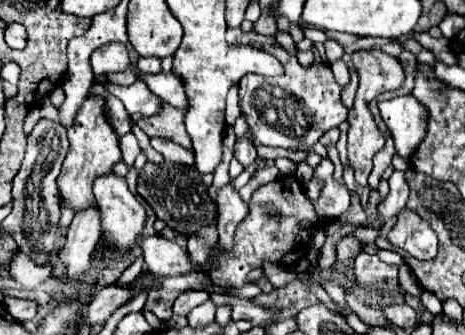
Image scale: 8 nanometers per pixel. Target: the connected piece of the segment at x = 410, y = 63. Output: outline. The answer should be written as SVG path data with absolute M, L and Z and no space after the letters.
M404 50L399 56L399 60L403 62L403 68L405 70L405 82L403 86L396 90L397 96L403 96L410 94L415 85L414 72L417 67L417 58L414 54Z

